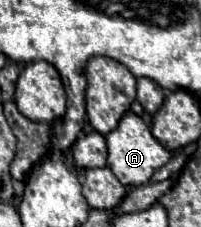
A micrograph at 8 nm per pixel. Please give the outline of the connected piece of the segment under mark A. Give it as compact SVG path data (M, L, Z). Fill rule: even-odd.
M127 113L121 123L117 125L115 131L107 135L107 147L109 147L109 169L115 173L115 177L125 185L125 187L139 187L147 185L157 169L161 169L169 159L171 151L163 149L159 141L155 141L151 129L141 121L141 117Z

